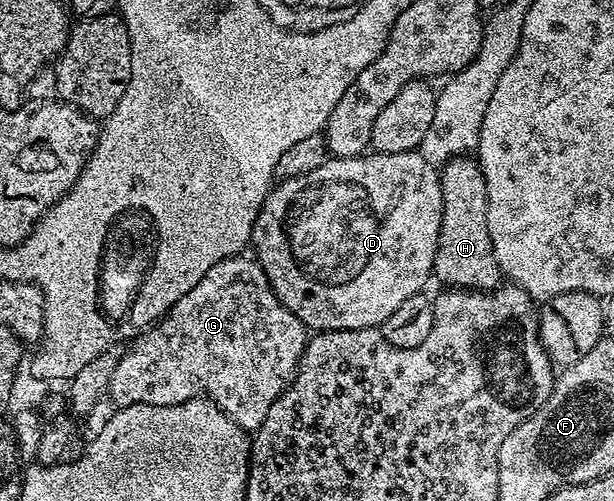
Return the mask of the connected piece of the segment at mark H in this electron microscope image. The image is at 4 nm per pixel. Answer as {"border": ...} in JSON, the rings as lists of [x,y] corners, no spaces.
{"border":[[[474,157],[449,159],[441,168],[442,224],[434,250],[433,278],[454,289],[493,292],[499,276],[486,275],[495,270],[492,237],[488,233],[488,201],[482,169]]]}

